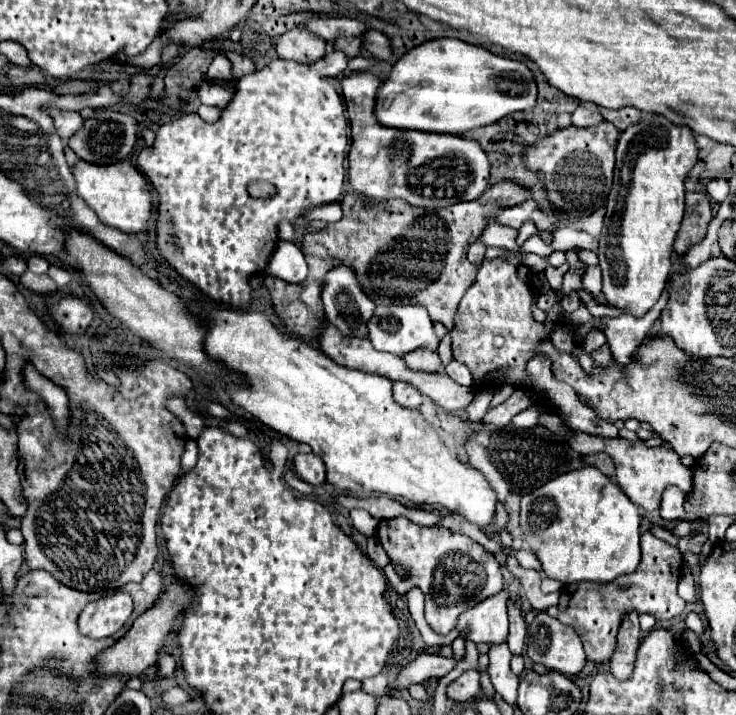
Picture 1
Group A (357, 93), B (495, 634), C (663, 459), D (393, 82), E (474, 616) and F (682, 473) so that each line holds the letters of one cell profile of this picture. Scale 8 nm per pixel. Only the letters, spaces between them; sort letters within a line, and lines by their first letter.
A
B E
C F
D

